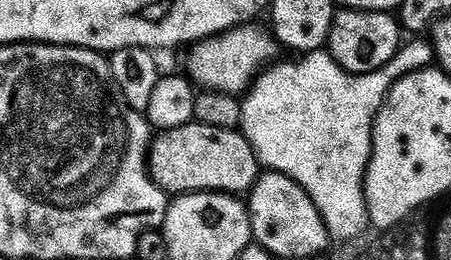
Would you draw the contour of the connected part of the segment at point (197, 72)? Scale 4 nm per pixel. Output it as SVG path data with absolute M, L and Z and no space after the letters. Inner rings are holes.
M245 24L218 38L195 43L187 51L187 77L201 91L214 94L240 96L251 87L254 79L277 57L278 43L267 29L260 24ZM273 57L273 58L272 58ZM272 58L272 59L271 59Z

